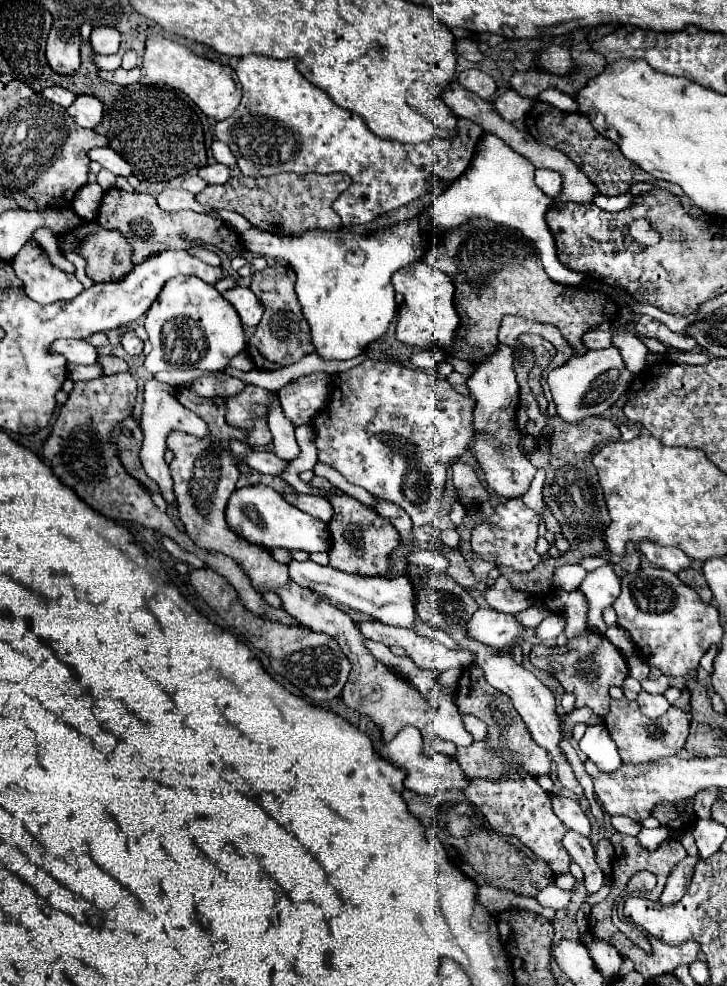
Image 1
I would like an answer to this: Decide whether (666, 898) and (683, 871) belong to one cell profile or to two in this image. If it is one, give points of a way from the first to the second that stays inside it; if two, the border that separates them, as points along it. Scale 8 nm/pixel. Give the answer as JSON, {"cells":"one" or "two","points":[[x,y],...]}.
{"cells":"one","points":[[672,884]]}

